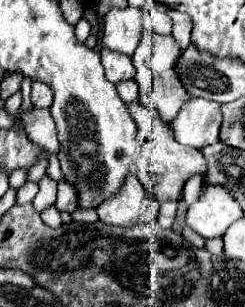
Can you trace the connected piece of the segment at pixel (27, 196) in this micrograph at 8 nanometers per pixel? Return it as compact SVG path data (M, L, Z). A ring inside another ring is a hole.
M27 181L23 186L17 190L16 204L24 204L31 202L38 192L38 185L36 183Z

